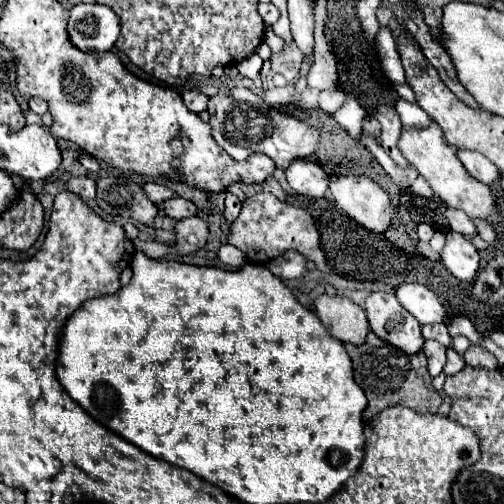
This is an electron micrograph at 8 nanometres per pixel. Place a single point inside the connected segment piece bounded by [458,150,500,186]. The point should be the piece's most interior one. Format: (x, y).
(479, 166)

